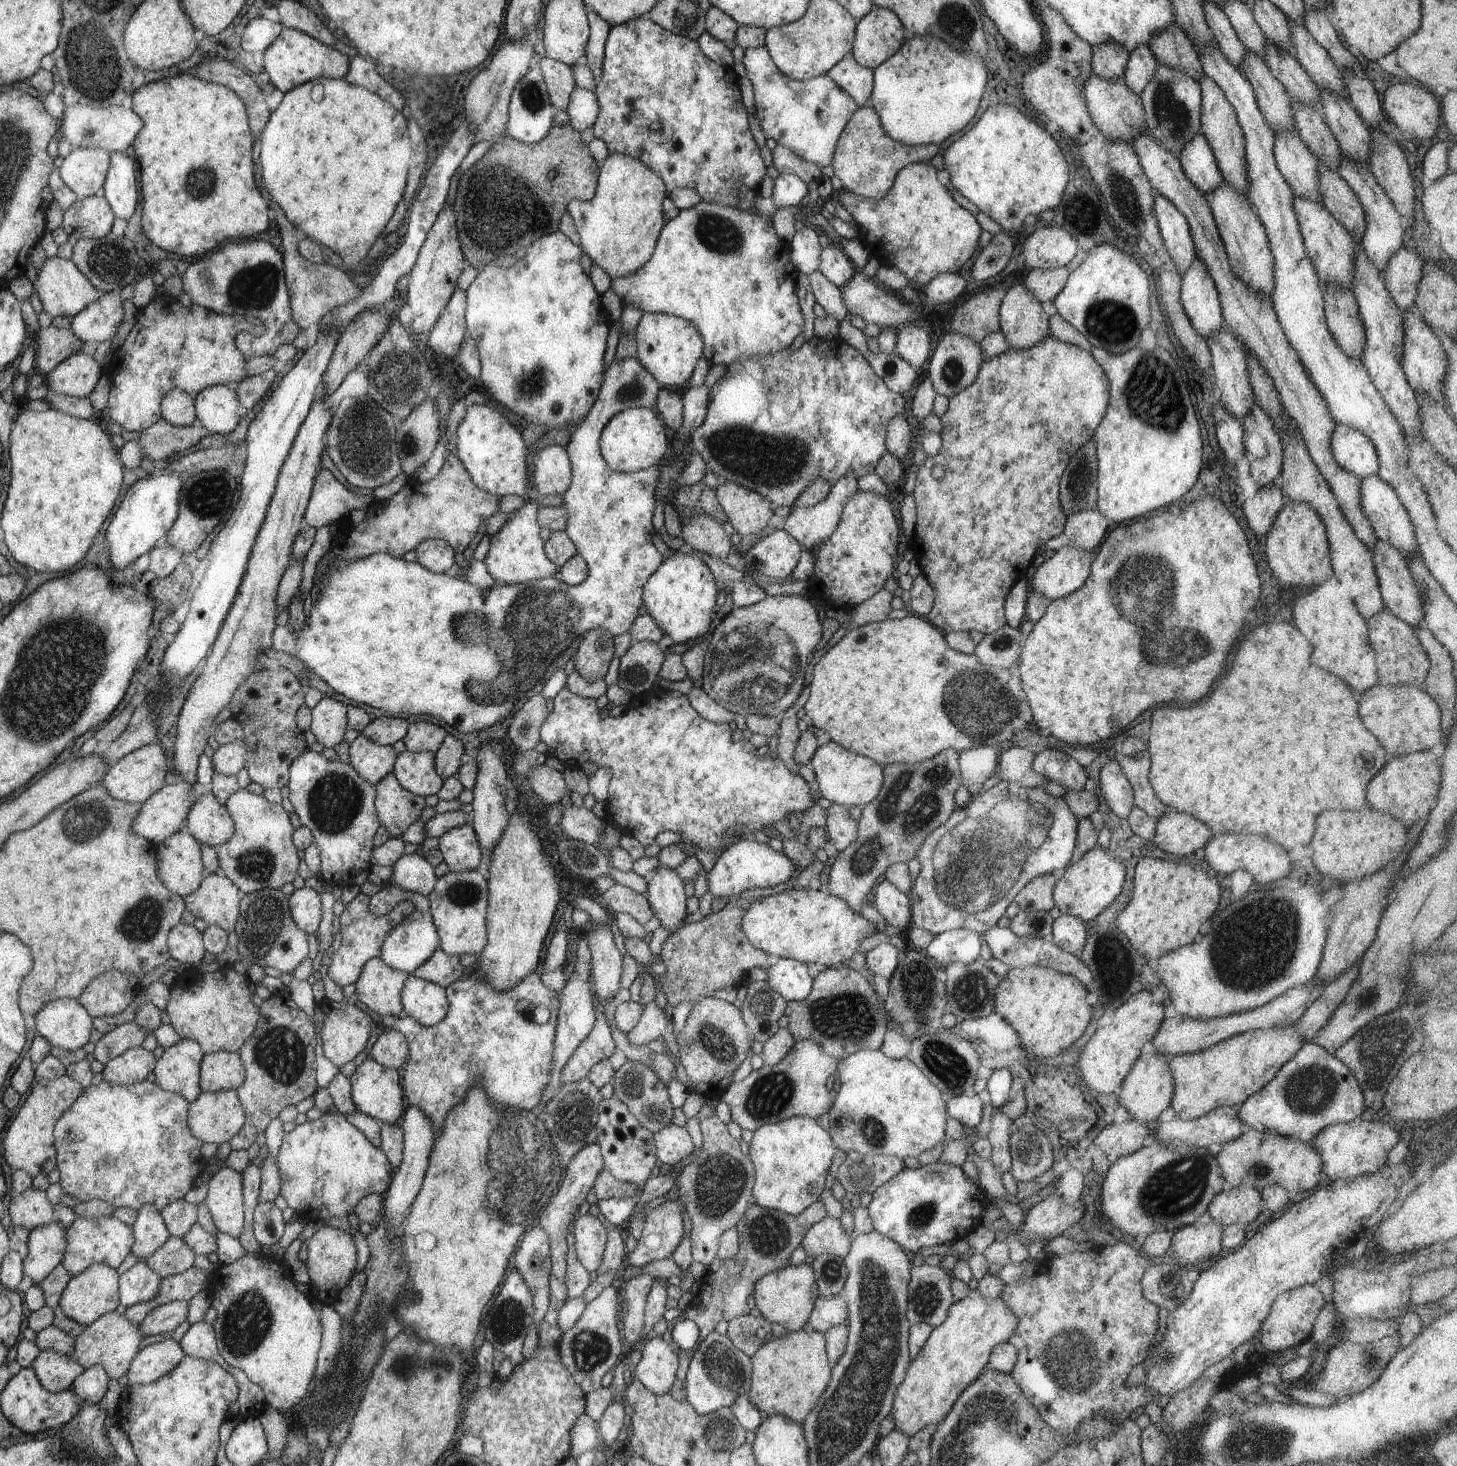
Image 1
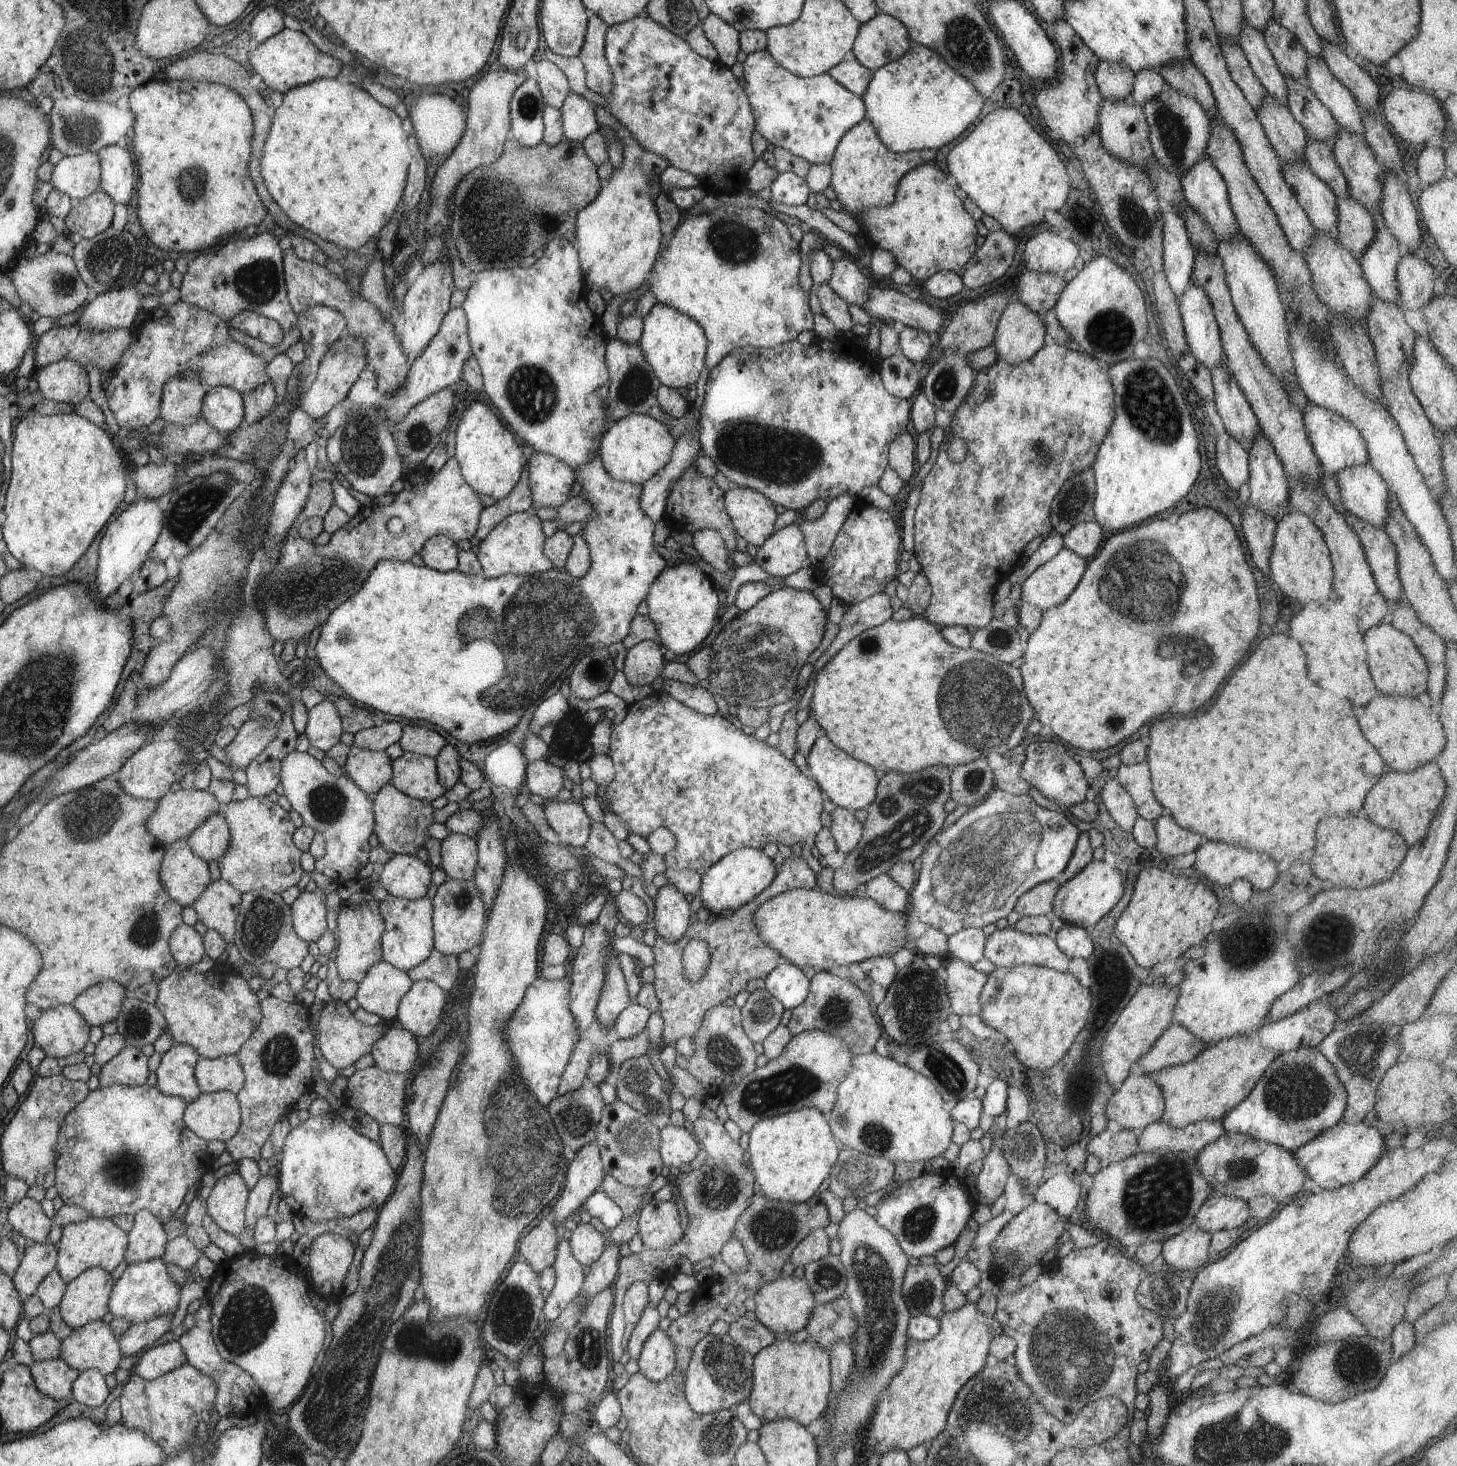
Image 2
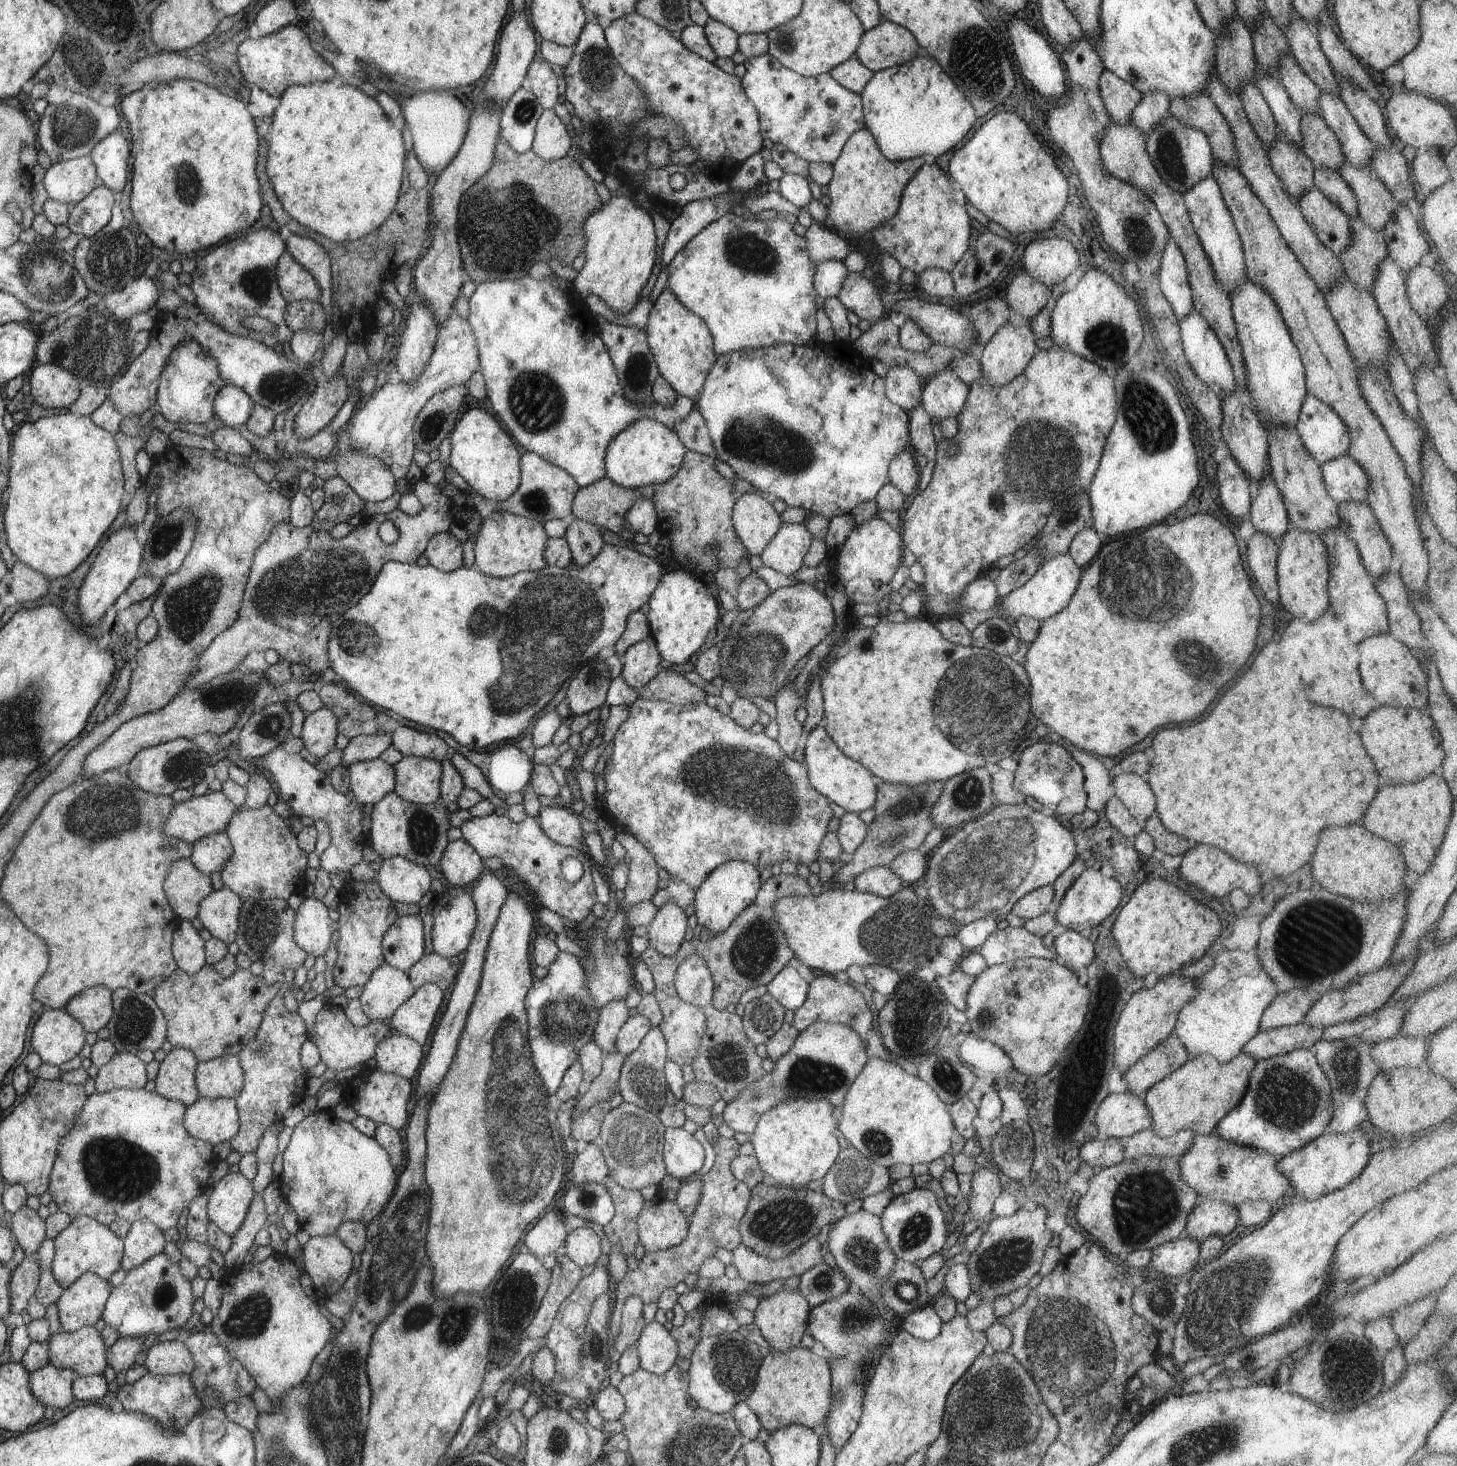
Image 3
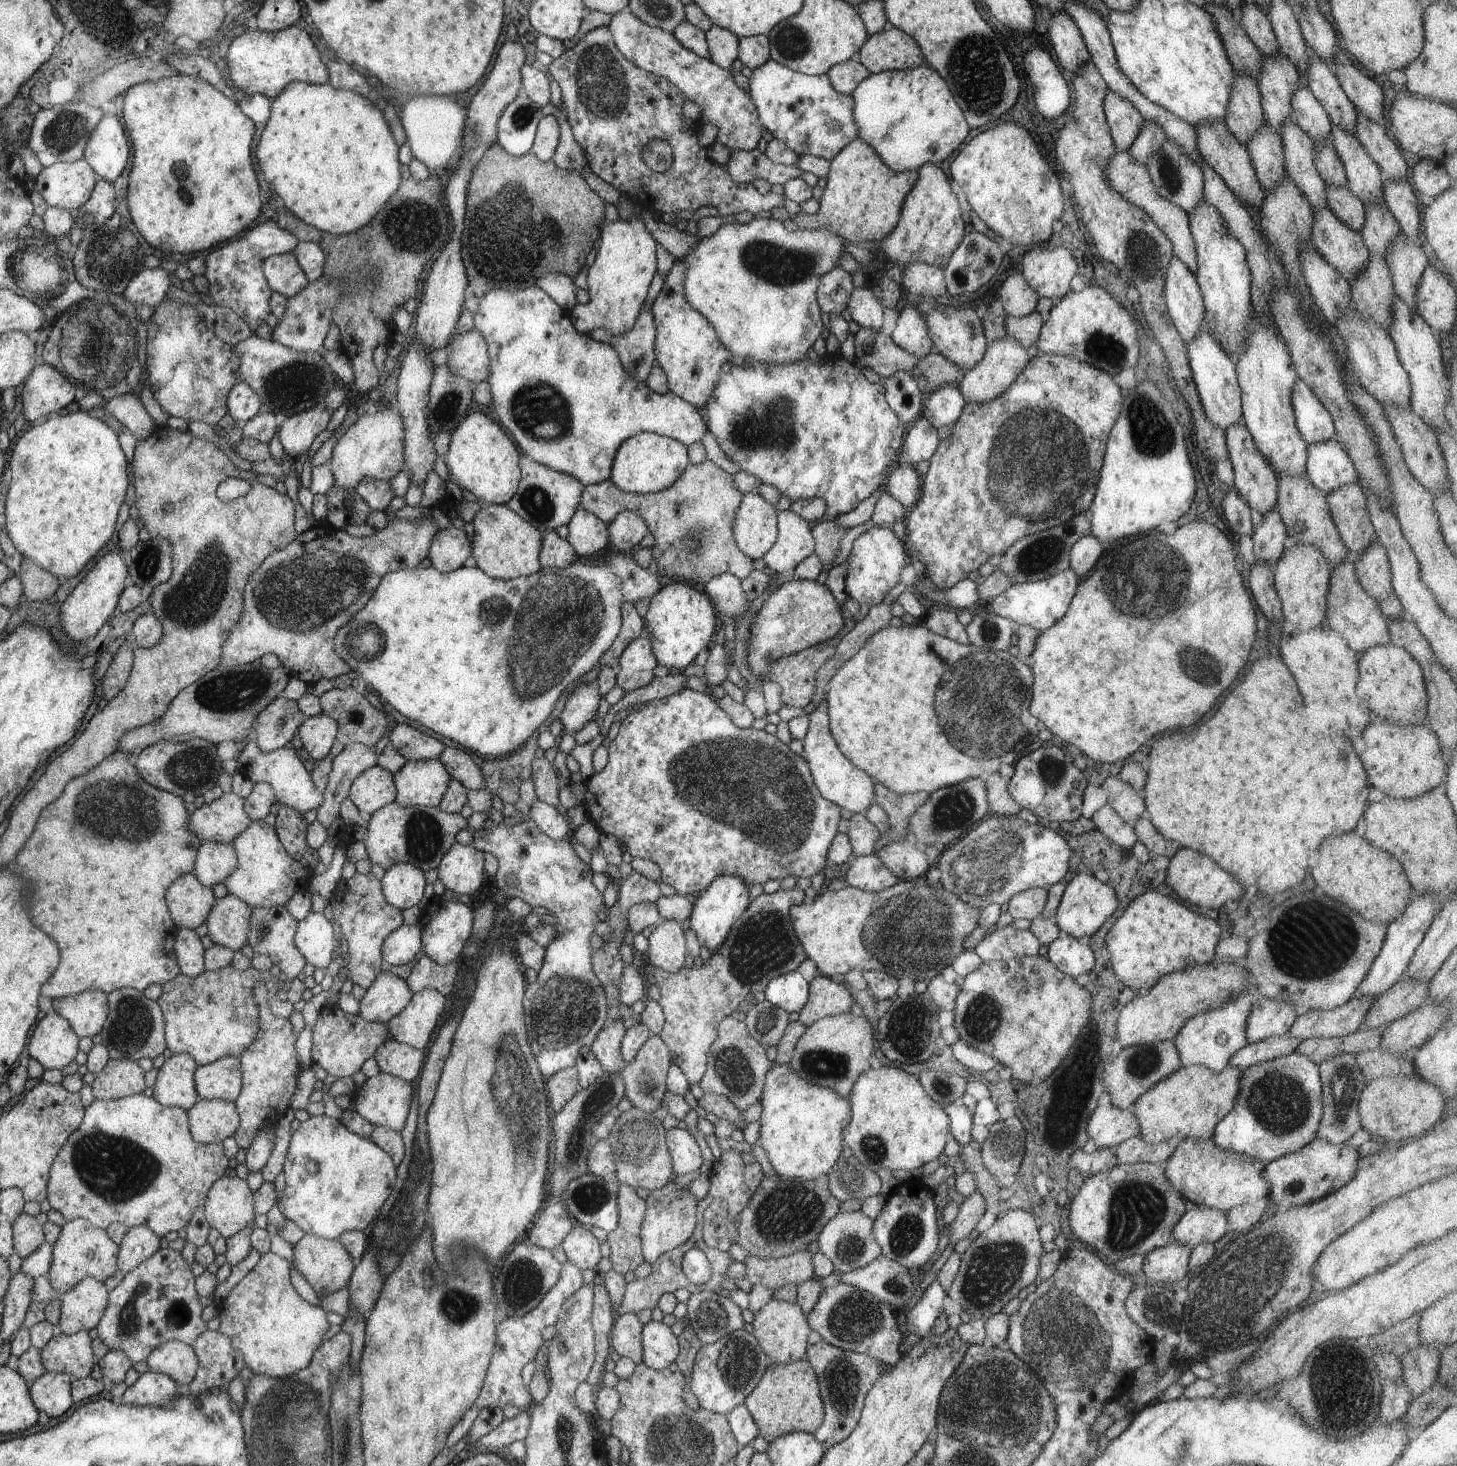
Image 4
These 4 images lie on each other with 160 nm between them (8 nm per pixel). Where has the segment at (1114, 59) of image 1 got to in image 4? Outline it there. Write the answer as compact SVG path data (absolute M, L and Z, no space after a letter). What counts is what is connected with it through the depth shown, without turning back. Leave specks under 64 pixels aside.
M1107 89L1104 98L1105 118L1117 150L1129 150L1144 126L1142 114L1128 100Z

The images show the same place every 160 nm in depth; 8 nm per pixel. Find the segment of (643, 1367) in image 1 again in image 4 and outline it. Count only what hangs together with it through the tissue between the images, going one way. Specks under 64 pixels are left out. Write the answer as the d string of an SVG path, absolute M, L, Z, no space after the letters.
M650 1321L644 1328L642 1363L652 1369L664 1370L676 1361L678 1338L664 1323Z

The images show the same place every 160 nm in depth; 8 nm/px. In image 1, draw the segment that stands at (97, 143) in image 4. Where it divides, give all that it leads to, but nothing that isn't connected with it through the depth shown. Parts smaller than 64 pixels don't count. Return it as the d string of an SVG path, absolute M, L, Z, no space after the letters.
M122 152L111 154L111 166L105 178L106 200L120 218L128 220L138 208L138 180L134 160Z

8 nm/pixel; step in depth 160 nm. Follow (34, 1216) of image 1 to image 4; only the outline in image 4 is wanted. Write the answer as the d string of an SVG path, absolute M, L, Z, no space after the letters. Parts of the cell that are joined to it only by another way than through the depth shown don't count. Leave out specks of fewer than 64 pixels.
M23 1213L18 1219L11 1223L13 1229L13 1249L15 1254L22 1259L33 1254L44 1244L42 1224L28 1214Z

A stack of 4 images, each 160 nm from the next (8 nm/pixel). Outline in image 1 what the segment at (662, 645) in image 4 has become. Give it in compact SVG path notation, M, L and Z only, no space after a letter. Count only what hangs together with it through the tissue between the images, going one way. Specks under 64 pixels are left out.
M676 551L662 563L645 584L645 603L648 614L662 628L666 642L682 644L700 640L712 626L712 612L716 611L716 596L721 585L715 580L708 566L696 555Z

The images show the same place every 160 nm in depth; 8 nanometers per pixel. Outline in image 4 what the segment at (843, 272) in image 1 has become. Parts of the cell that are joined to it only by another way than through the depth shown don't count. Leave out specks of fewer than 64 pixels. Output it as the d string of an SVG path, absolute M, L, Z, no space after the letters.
M866 286L854 287L847 305L852 321L874 332L882 331L884 308L882 302Z

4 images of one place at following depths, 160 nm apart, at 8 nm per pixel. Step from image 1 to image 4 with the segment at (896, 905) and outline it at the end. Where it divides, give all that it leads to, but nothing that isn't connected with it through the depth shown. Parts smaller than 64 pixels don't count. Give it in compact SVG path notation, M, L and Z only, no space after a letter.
M872 854L857 858L848 868L846 882L859 890L878 893L895 886L899 879Z

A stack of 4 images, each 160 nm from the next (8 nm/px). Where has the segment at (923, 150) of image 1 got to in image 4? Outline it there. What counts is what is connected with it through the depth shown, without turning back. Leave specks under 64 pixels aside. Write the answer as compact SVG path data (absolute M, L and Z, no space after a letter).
M856 138L846 144L846 147L831 161L827 178L826 188L817 192L818 213L812 215L799 213L793 215L791 219L799 229L826 228L826 230L838 234L838 237L841 237L846 244L852 242L858 244L858 242L880 241L896 228L904 200L918 180L918 170L906 170L905 172L891 170L880 160L880 156L870 144L866 144L862 138Z

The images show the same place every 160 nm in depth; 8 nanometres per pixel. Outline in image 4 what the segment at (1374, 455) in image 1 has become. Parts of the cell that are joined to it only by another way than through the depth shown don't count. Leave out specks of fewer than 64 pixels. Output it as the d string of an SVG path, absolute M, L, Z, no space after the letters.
M1300 379L1294 384L1292 406L1296 416L1296 427L1307 445L1324 444L1332 440L1336 428L1330 412Z

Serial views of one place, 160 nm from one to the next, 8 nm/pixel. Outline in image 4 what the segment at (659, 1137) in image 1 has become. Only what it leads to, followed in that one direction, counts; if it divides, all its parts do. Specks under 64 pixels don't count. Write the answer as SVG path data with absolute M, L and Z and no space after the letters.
M677 1127L668 1130L668 1142L674 1169L678 1175L700 1170L703 1163L702 1152L688 1130Z

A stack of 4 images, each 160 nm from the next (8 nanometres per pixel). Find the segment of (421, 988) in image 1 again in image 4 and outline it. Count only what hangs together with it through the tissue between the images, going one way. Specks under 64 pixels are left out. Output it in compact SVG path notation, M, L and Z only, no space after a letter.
M433 989L418 992L409 1007L389 1021L391 1039L425 1051L444 1008L446 998L440 992Z

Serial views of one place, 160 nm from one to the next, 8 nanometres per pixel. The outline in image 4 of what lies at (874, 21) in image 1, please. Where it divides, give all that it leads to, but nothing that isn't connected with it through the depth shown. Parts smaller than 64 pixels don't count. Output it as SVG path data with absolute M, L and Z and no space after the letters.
M891 26L882 33L870 35L856 59L871 74L911 70L925 64L921 49L912 36Z

